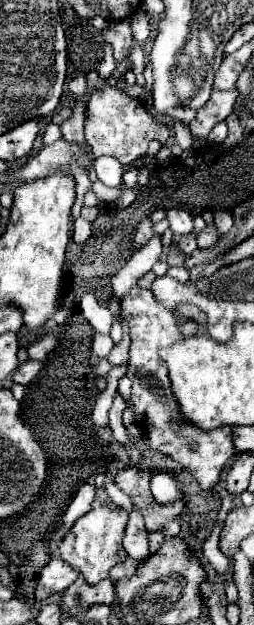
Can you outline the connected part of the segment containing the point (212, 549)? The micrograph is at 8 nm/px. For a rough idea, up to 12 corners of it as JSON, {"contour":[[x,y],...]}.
{"contour":[[214,521],[212,533],[202,545],[203,557],[223,578],[228,558],[218,547],[221,528]]}

